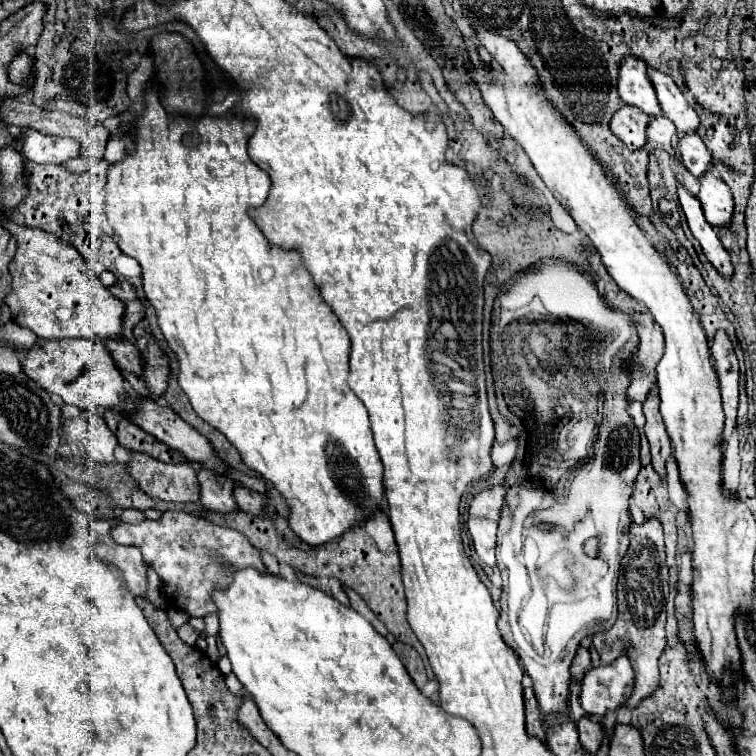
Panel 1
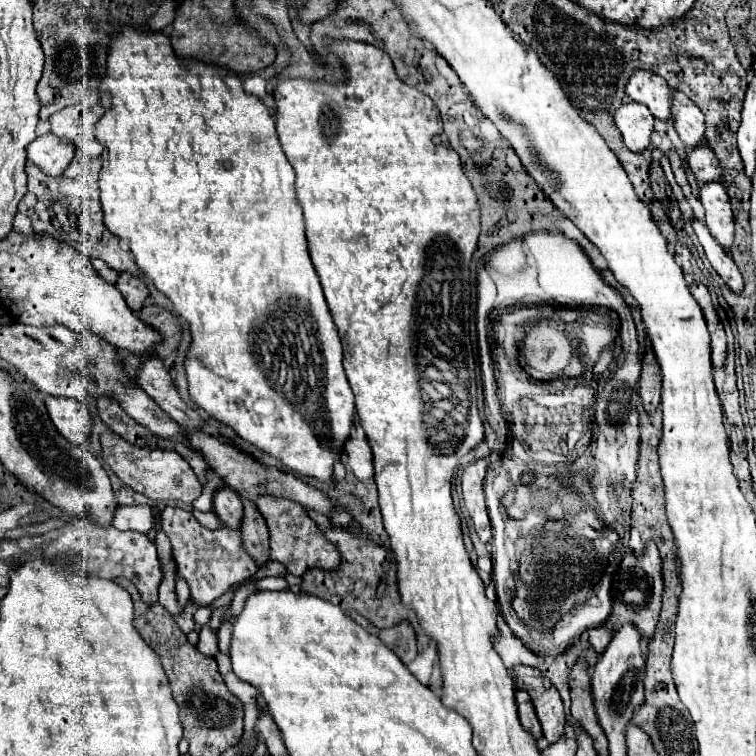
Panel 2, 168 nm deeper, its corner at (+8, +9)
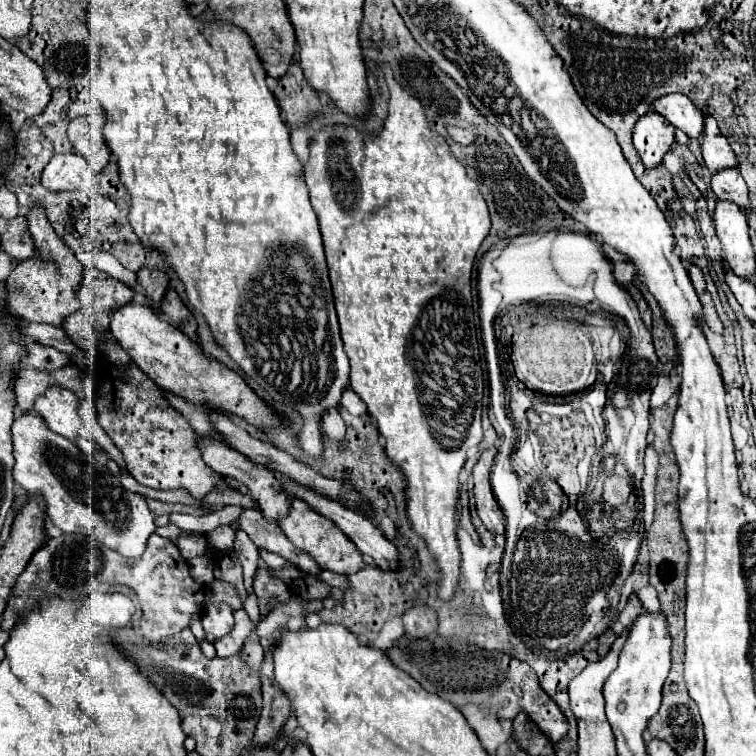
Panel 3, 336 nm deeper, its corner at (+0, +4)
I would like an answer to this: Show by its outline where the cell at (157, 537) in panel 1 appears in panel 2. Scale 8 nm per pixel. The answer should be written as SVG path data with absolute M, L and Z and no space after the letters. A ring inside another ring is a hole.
M165 507L161 513L161 527L171 539L173 559L177 563L177 573L183 575L191 587L191 597L197 605L207 607L217 597L221 597L233 583L241 583L257 573L257 565L245 553L239 529L207 529L181 507Z

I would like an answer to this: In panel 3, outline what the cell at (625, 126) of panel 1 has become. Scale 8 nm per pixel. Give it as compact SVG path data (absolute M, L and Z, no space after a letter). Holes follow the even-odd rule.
M647 112L633 128L633 144L647 168L661 164L663 154L675 142L675 128L657 112Z

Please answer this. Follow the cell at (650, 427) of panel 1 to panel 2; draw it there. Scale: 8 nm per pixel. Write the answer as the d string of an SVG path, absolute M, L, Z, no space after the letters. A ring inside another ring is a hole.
M647 345L645 355L643 355L639 395L641 395L643 405L649 413L653 413L657 409L657 405L661 403L661 369L657 365L657 359L655 359L651 345Z

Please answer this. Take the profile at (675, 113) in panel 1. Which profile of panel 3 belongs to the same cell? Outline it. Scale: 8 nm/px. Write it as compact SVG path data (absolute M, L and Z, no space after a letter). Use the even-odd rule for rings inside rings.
M705 116L705 128L701 134L701 152L703 160L709 170L721 170L721 168L733 168L737 166L737 158L727 142L727 138L719 132L717 122L713 116Z

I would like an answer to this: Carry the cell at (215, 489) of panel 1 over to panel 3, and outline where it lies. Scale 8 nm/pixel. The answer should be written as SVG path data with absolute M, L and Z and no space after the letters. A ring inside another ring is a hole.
M243 510L237 522L239 522L239 528L253 540L253 544L257 548L265 548L269 552L275 552L275 554L283 556L285 560L289 560L291 564L295 564L297 568L301 568L307 574L321 572L319 566L315 564L315 560L307 552L295 548L285 538L285 534L281 532L279 524L273 522L273 520L265 520L261 512Z

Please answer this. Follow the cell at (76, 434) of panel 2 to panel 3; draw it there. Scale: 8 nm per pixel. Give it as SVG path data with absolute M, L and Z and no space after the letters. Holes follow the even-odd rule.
M49 388L43 396L35 400L33 410L41 414L47 426L55 432L65 436L67 440L75 442L79 438L79 430L83 418L79 414L81 398L65 388Z

